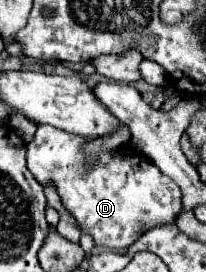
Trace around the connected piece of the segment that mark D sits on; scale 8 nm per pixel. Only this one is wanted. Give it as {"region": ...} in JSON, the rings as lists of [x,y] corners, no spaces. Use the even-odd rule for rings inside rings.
{"region":[[[39,124],[33,140],[27,144],[27,168],[37,182],[55,188],[63,206],[93,236],[95,246],[129,248],[143,228],[149,230],[165,222],[175,222],[181,210],[179,186],[133,148],[99,152],[95,160],[89,160],[85,146],[93,140]]]}

